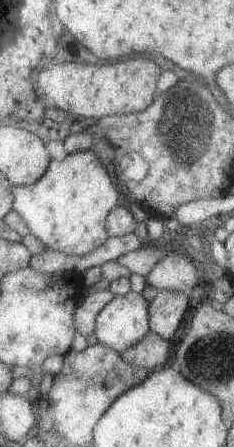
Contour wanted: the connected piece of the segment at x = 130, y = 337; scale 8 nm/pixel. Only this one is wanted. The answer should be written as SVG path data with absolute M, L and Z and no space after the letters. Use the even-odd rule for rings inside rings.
M141 293L116 295L96 319L98 341L120 354L137 345L150 332L149 306Z

